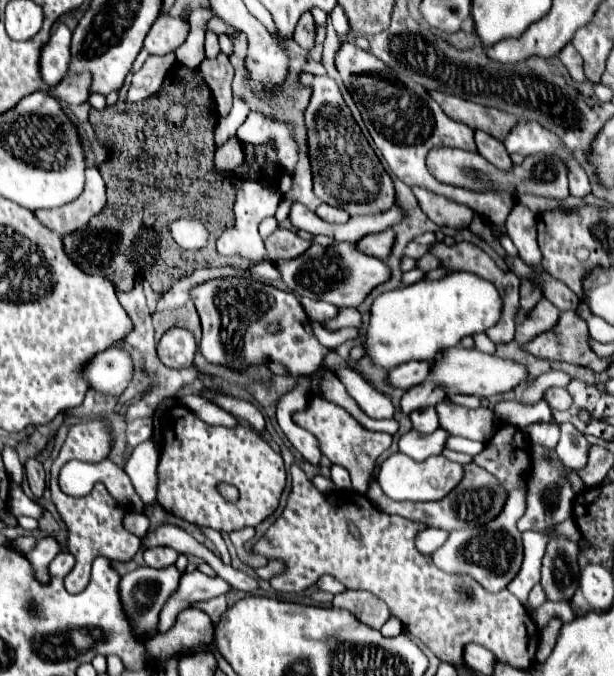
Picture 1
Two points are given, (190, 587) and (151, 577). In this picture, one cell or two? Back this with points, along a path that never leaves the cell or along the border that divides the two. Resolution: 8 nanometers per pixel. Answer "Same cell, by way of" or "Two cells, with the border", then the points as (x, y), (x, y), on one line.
Two cells, with the border (156, 631), (161, 610), (173, 597), (173, 594), (177, 593), (183, 573)

